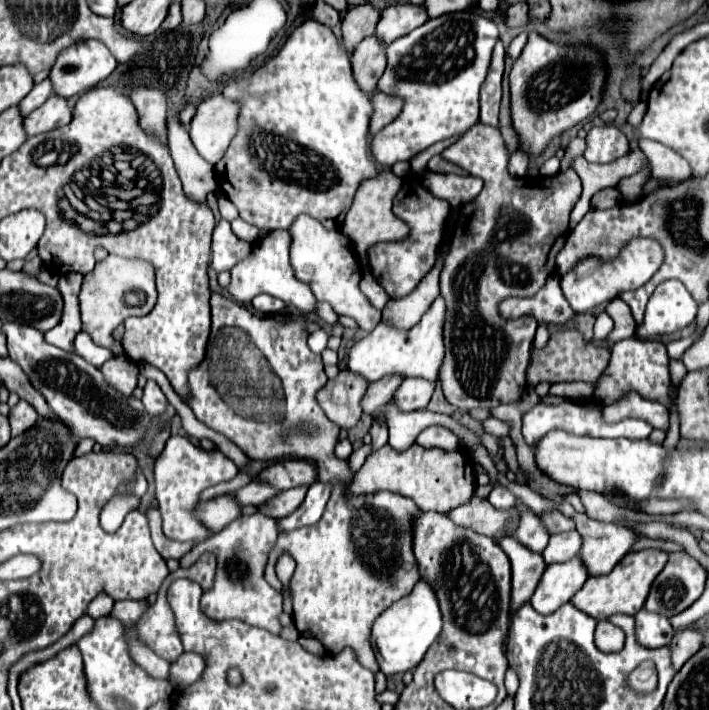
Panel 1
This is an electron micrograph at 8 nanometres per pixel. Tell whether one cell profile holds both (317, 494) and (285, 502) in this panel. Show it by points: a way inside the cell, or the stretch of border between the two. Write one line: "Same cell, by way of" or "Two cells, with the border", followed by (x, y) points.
Two cells, with the border (275, 520), (290, 516), (290, 513), (298, 509), (306, 498), (309, 486)

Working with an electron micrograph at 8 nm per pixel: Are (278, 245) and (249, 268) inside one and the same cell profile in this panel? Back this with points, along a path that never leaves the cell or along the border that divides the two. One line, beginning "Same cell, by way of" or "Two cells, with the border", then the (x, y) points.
Same cell, by way of (270, 241)

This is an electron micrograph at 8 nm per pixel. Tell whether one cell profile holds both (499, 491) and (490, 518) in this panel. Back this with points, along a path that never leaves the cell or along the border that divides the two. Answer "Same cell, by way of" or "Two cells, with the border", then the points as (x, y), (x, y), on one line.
Two cells, with the border (487, 500), (496, 509), (503, 509), (504, 511), (509, 511), (511, 508), (515, 507), (517, 498)

